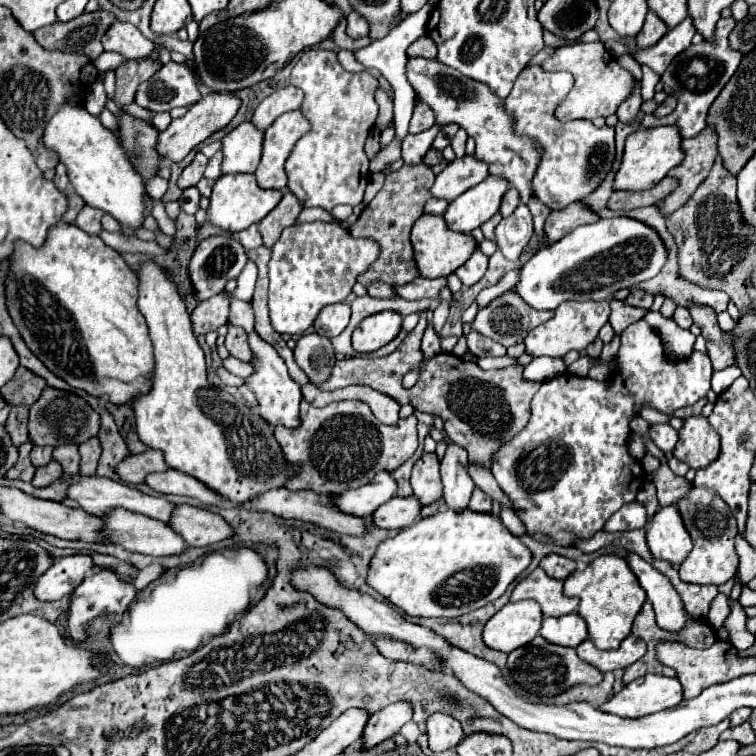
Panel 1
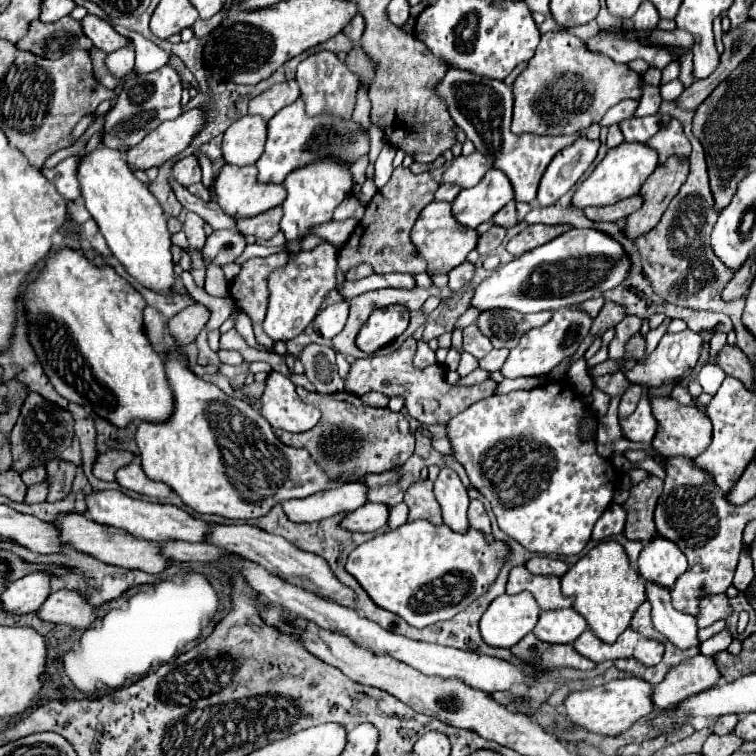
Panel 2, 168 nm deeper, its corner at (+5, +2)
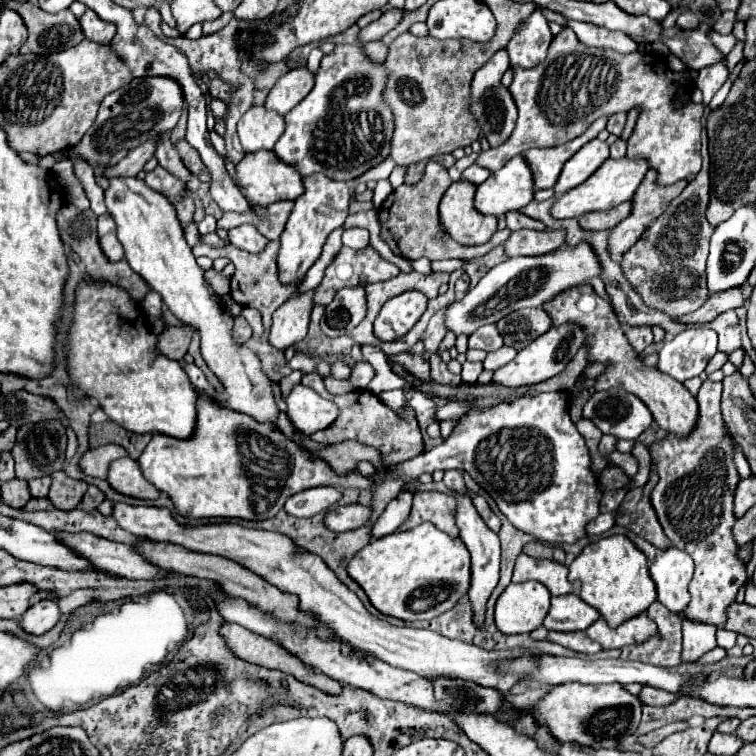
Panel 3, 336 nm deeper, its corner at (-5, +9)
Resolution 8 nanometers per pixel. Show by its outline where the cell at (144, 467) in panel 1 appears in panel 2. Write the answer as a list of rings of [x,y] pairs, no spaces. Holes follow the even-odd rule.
[[[106,451],[96,457],[92,465],[92,473],[100,481],[114,481],[114,473],[132,461],[134,461],[134,455],[128,451]]]

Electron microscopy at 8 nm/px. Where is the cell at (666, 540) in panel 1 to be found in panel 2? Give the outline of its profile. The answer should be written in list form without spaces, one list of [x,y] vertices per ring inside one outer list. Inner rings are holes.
[[[656,537],[648,543],[638,559],[638,571],[646,581],[652,581],[660,587],[672,587],[676,579],[686,571],[688,563],[684,553],[676,547],[676,543]]]

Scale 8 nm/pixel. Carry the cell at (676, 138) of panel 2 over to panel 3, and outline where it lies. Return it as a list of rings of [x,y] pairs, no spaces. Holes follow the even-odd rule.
[[[562,28],[562,32],[552,40],[548,56],[544,62],[540,62],[534,68],[514,68],[514,80],[510,84],[510,92],[514,96],[514,102],[518,106],[518,124],[512,132],[512,136],[498,148],[488,148],[480,152],[476,158],[476,164],[496,172],[500,170],[510,158],[516,154],[528,150],[528,148],[548,148],[548,146],[560,146],[576,136],[580,136],[588,124],[592,124],[598,116],[604,114],[616,114],[616,112],[628,112],[634,106],[640,106],[641,112],[635,124],[634,130],[627,141],[626,156],[638,158],[644,156],[650,160],[650,168],[658,170],[658,184],[674,184],[678,180],[692,180],[700,172],[700,118],[704,112],[702,104],[688,102],[682,108],[676,108],[678,100],[690,92],[690,86],[686,82],[686,74],[672,72],[664,60],[656,54],[618,54],[614,50],[602,50],[602,48],[588,48],[584,46],[570,28]]]

